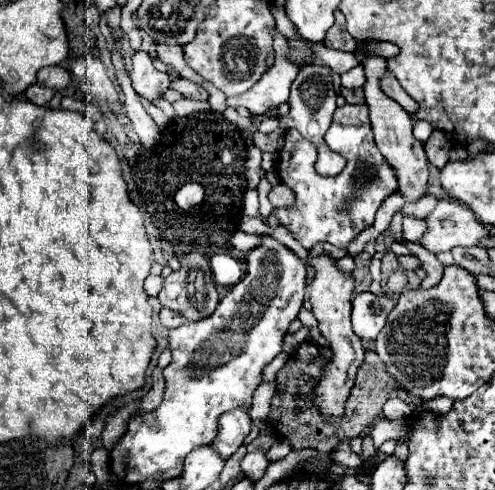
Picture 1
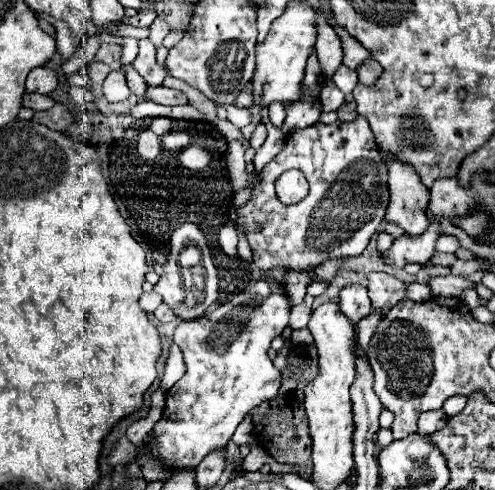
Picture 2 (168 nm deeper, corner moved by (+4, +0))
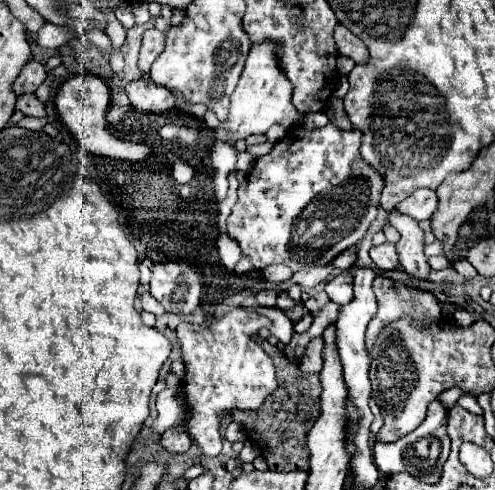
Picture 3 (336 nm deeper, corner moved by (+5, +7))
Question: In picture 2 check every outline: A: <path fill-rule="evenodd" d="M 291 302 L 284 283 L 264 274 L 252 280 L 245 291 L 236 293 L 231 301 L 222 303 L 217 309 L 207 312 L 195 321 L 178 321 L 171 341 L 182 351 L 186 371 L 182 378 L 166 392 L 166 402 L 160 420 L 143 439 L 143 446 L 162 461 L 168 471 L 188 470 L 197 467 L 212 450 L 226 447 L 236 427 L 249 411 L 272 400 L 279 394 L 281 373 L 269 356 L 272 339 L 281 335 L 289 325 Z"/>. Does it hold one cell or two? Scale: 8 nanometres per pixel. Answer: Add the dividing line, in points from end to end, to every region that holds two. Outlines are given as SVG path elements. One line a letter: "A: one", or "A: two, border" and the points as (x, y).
A: one

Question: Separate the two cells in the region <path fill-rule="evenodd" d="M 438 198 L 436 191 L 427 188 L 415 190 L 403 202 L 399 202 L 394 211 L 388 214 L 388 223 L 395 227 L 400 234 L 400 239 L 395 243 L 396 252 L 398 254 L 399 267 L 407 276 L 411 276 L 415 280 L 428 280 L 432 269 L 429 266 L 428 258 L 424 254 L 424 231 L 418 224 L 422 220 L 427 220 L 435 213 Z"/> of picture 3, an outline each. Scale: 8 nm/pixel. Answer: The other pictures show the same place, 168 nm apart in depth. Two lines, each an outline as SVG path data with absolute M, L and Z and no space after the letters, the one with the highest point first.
M427 188L415 190L403 202L399 202L394 208L394 211L402 213L405 216L410 216L417 223L422 220L427 220L435 213L438 198L436 191Z
M397 211L390 212L387 220L400 234L399 241L395 243L398 269L415 280L428 280L432 269L423 252L424 231L419 227L420 225L410 216Z

